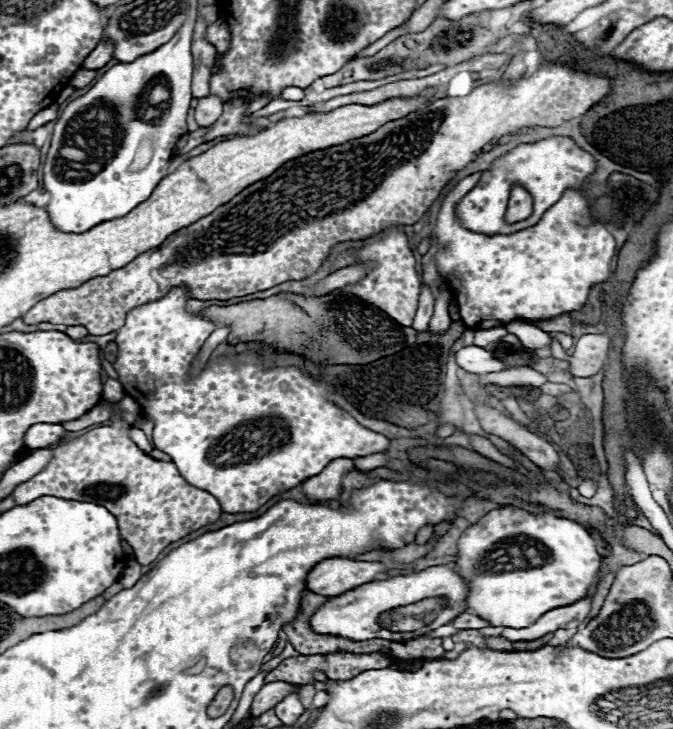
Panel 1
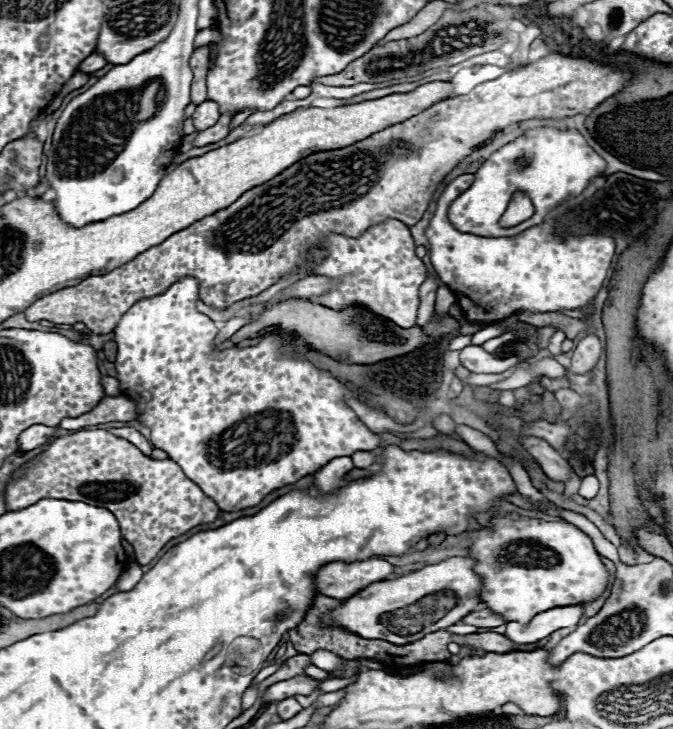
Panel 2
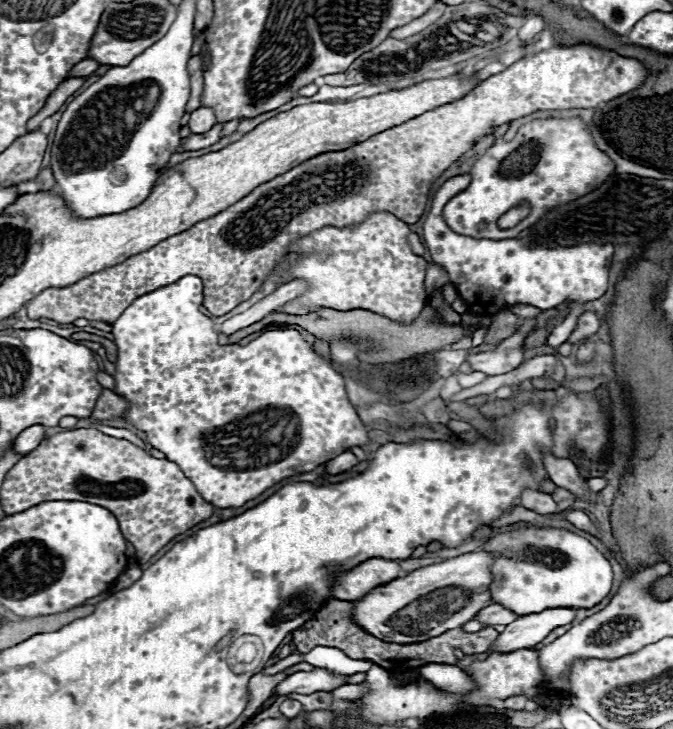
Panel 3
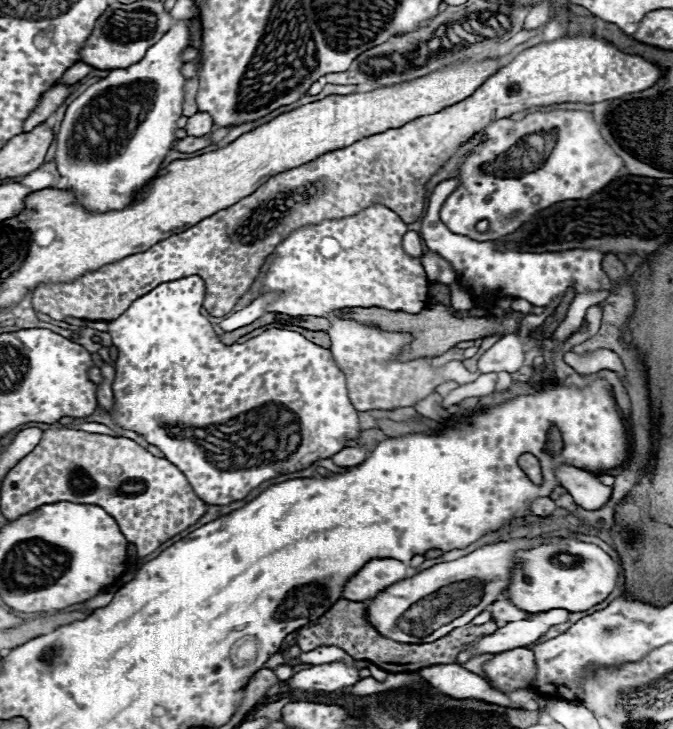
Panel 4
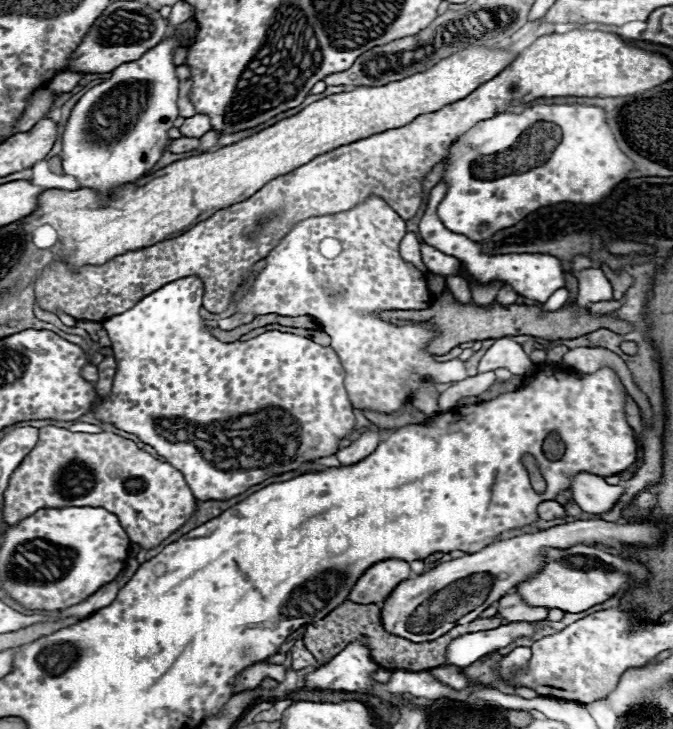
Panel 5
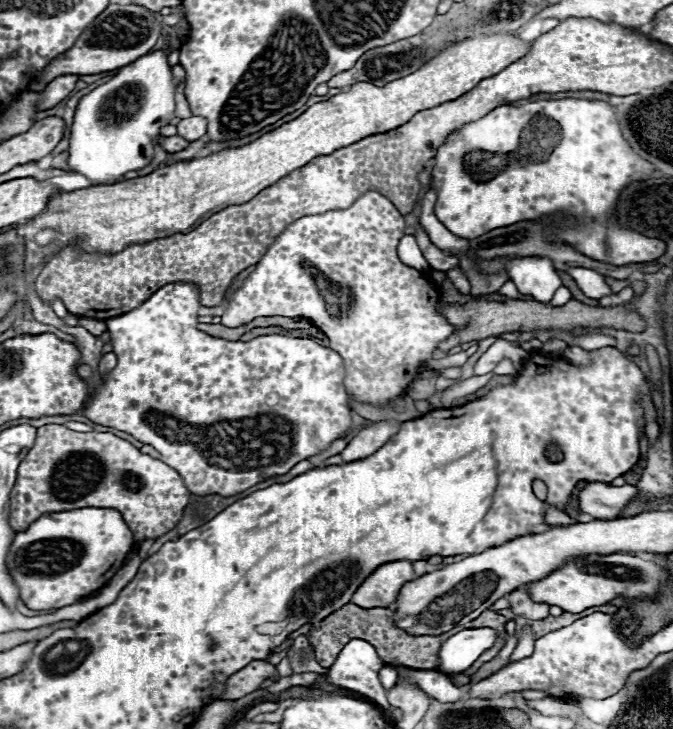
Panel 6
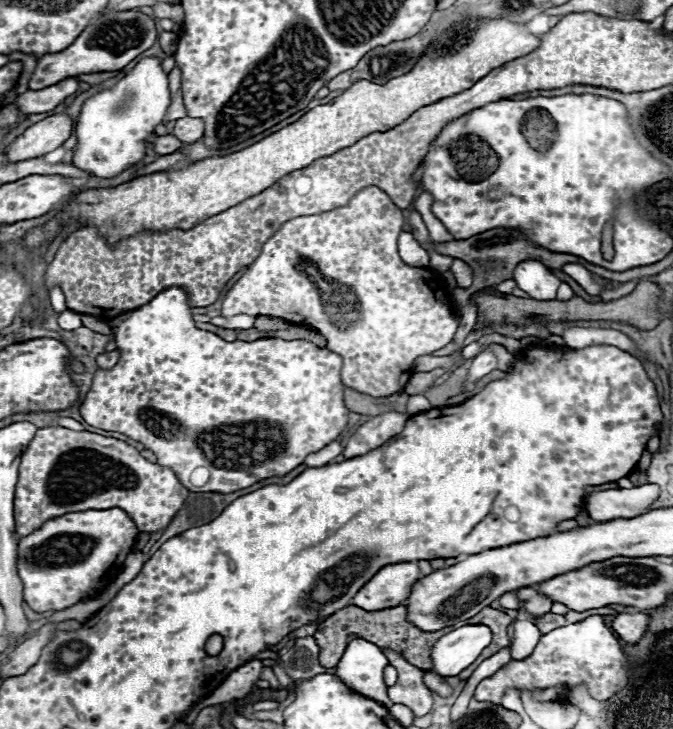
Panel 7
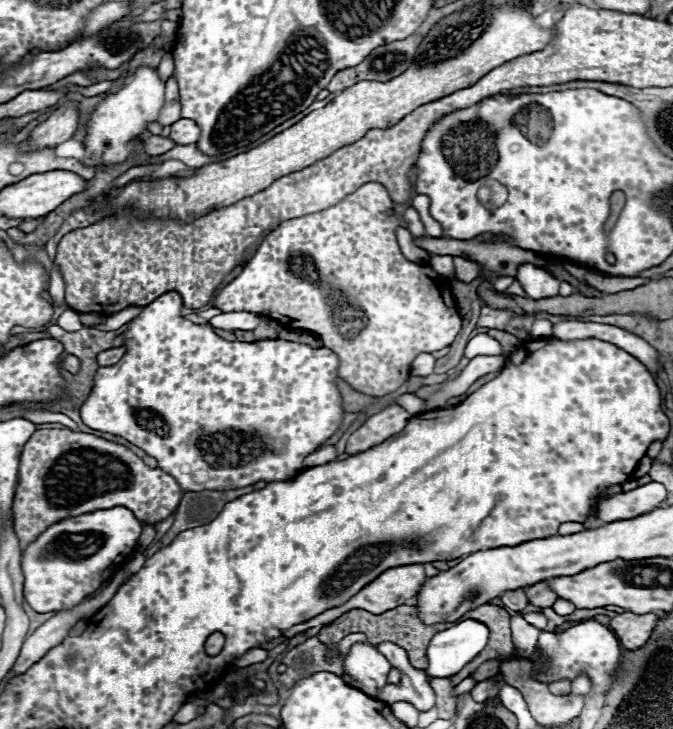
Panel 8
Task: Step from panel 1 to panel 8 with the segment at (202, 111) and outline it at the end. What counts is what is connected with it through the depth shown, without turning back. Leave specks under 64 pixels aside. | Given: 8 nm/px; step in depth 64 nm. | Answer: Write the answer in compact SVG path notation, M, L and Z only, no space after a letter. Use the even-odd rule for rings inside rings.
M182 118L170 126L170 140L174 140L176 144L194 144L198 136L200 136L200 128L192 120Z

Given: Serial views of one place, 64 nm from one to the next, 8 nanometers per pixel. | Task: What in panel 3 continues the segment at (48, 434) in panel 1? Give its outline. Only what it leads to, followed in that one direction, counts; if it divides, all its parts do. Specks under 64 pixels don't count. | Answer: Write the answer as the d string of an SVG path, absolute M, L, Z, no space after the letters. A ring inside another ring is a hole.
M42 424L30 426L30 428L26 428L24 432L20 432L20 434L16 436L14 446L12 446L12 452L24 456L24 454L32 452L32 450L40 444L40 440L44 440L44 436L46 436L46 432L44 432L44 426L42 426Z

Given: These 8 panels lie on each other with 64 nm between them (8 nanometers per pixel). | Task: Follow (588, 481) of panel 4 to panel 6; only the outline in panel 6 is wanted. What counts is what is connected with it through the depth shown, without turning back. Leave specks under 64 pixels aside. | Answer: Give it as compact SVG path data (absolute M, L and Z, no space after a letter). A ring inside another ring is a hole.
M586 482L578 494L580 510L596 520L612 520L624 514L626 506L638 498L636 486L608 486L606 482Z

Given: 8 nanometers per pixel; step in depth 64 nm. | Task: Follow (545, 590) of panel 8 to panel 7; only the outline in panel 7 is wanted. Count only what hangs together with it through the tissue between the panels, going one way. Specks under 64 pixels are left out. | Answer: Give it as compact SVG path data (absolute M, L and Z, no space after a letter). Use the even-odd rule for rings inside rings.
M532 586L520 588L518 590L518 598L522 600L522 608L526 612L530 612L534 618L544 616L552 608L552 600L548 596L544 596L544 594L540 594L538 588L532 588Z

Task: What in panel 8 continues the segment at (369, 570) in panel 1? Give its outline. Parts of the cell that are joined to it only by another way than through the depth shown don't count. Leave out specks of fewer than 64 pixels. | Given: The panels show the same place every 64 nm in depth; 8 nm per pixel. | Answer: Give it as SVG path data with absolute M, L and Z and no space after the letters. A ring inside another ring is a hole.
M410 564L410 566L390 568L390 570L382 572L376 580L372 580L368 586L364 586L364 588L362 588L356 596L352 596L346 604L336 606L336 608L330 608L330 610L318 614L316 618L308 620L308 622L302 622L302 624L296 624L296 626L284 630L282 634L284 634L286 638L292 638L292 636L296 636L296 634L300 634L300 632L304 632L304 630L308 630L308 628L322 628L324 624L330 624L332 620L340 618L344 612L348 612L348 610L355 608L368 610L368 612L388 612L388 610L398 608L398 606L402 604L412 602L412 600L418 596L420 588L424 586L426 580L428 580L428 578L426 578L426 574L424 574L424 566L422 566L422 564Z

